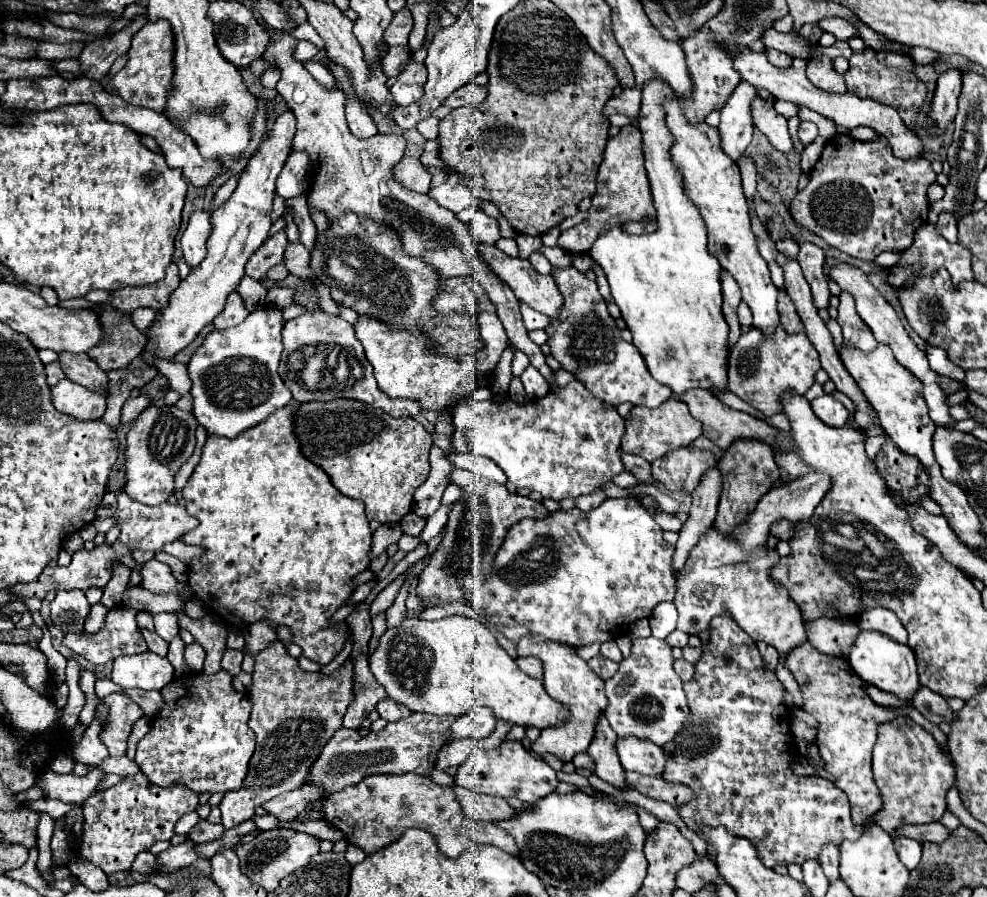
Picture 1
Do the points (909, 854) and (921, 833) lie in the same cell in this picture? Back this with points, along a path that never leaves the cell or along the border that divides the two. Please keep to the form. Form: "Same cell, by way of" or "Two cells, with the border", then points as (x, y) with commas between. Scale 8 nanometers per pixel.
Two cells, with the border (895, 835), (902, 835), (907, 836), (908, 838), (913, 838), (914, 840), (917, 840), (918, 842), (920, 842), (920, 844), (922, 844)

